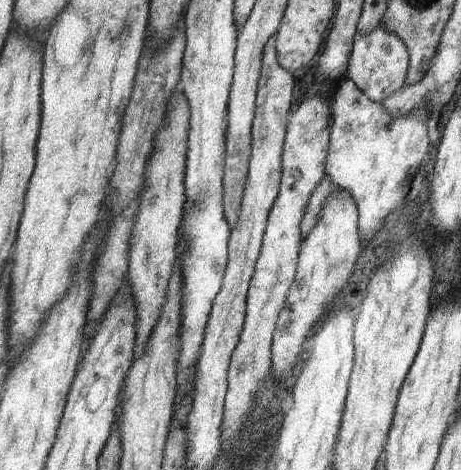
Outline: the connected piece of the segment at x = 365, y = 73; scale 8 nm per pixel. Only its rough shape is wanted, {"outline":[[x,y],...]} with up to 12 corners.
{"outline":[[376,27],[354,36],[347,77],[370,101],[405,83],[408,47]]}

